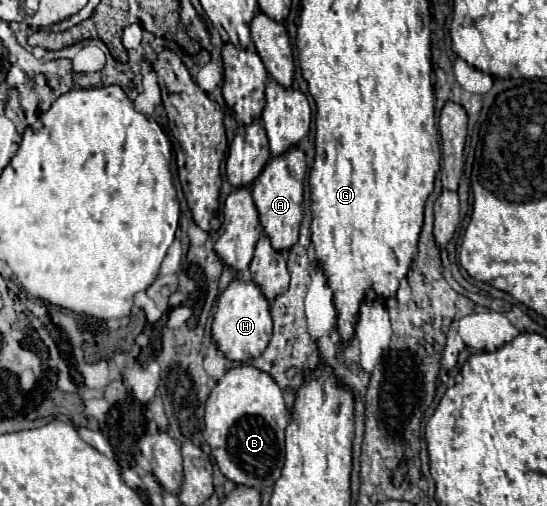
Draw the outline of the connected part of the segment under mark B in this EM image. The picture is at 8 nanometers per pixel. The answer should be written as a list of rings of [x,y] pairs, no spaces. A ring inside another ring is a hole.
[[[239,364],[231,368],[209,394],[205,404],[203,438],[207,440],[211,454],[227,480],[237,486],[263,490],[271,488],[281,476],[285,462],[287,422],[289,412],[281,390],[273,384],[273,378],[265,372],[257,372],[253,366]]]

